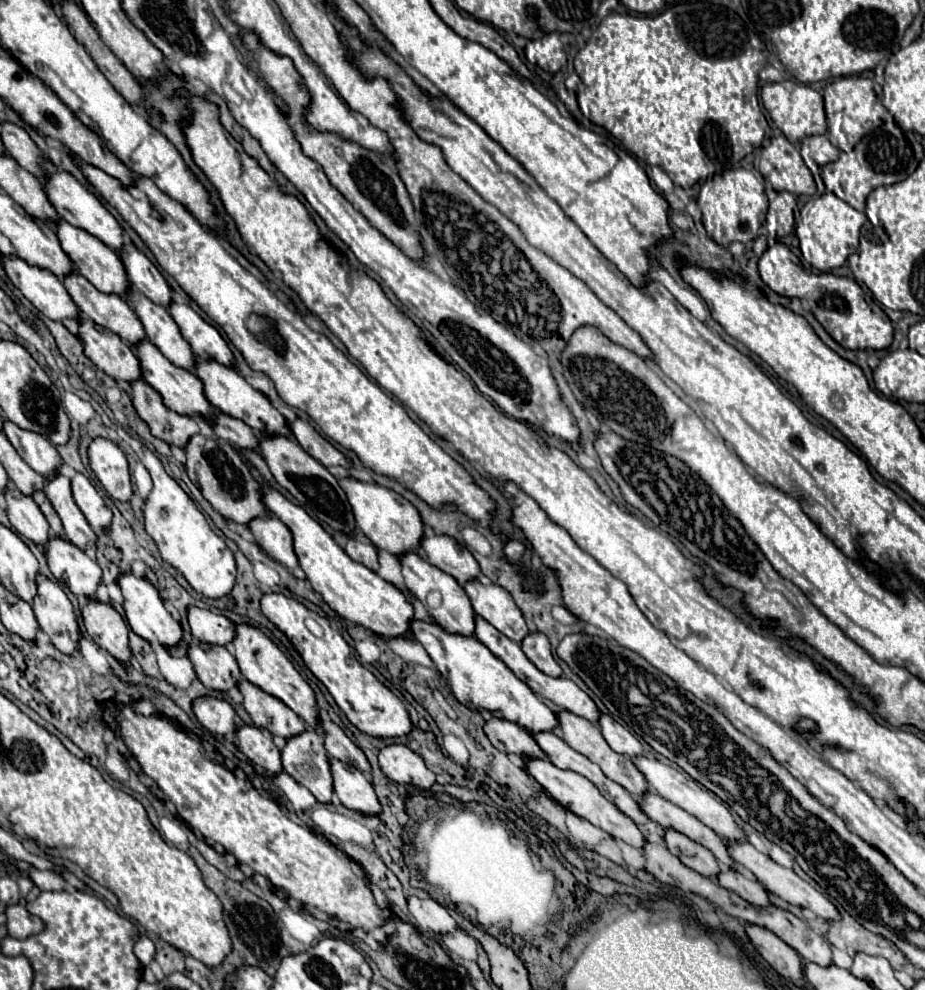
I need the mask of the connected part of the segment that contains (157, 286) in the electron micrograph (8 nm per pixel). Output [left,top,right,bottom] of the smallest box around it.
[120,245,172,309]

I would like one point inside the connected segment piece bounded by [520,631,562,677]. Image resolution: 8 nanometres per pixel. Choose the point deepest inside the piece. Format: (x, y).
(536, 647)

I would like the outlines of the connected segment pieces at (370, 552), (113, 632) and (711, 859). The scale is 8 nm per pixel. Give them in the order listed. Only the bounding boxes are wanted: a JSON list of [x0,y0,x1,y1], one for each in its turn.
[[344,539,380,571],[80,599,130,663],[666,829,720,879]]

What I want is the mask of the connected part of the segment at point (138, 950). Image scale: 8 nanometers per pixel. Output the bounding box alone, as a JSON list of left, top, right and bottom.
[134,935,156,965]

